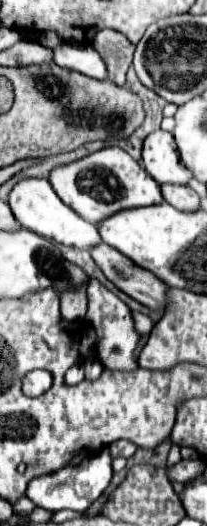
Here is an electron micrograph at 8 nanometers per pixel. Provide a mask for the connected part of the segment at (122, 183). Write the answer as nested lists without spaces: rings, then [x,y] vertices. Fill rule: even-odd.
[[[106,146],[104,150],[94,152],[78,162],[52,170],[50,184],[64,204],[72,206],[76,214],[96,226],[116,212],[164,202],[156,180],[152,180],[152,176],[144,170],[140,162],[136,162],[128,152],[118,146]]]

